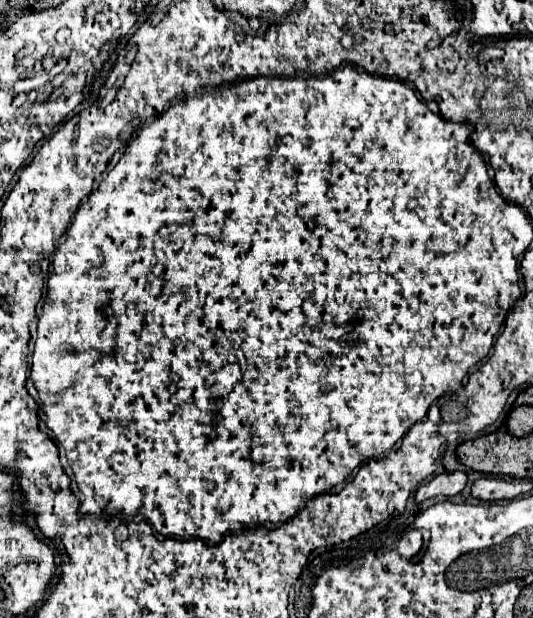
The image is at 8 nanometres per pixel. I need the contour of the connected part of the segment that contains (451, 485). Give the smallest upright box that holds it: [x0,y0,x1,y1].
[415,470,467,502]

